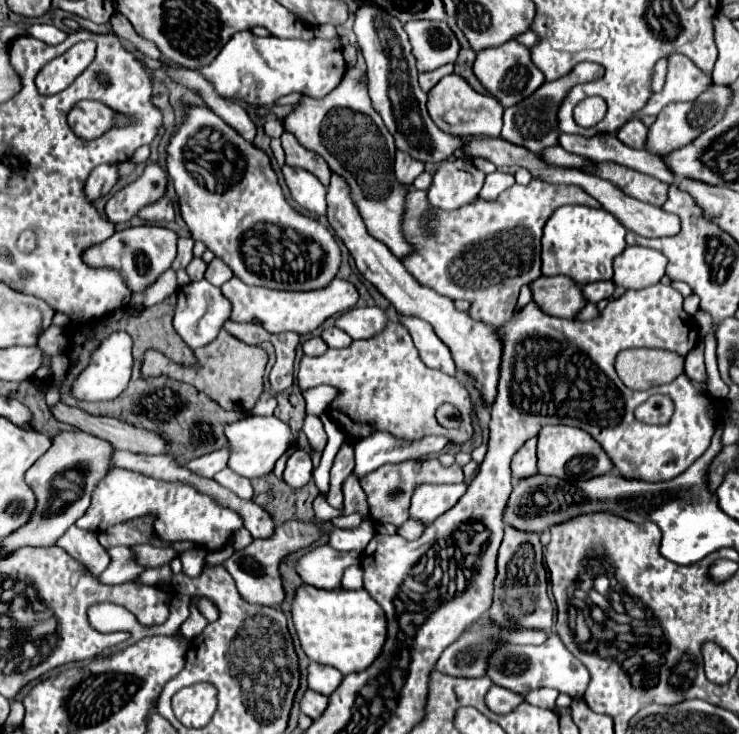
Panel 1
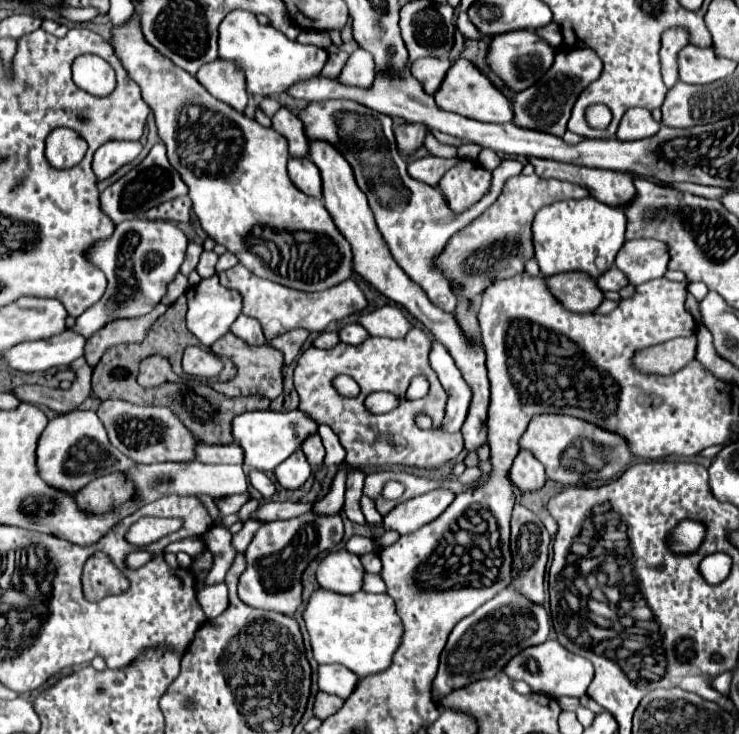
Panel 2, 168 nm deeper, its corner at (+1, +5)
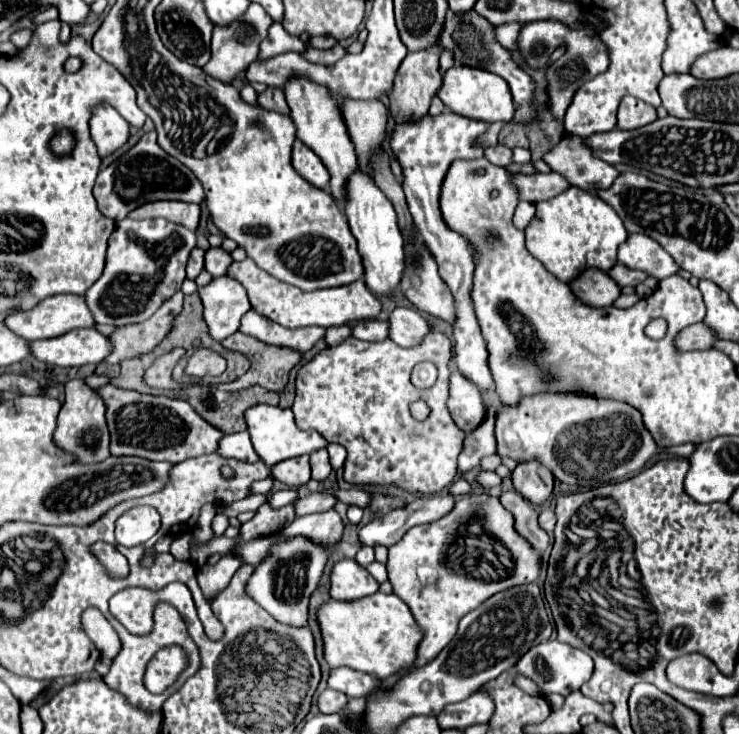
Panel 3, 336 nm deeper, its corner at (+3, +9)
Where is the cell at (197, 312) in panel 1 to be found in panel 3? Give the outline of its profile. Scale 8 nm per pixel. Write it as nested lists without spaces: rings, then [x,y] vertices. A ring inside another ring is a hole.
[[[217,277],[209,285],[199,287],[199,297],[201,297],[201,303],[203,303],[203,319],[205,319],[207,327],[209,327],[209,335],[215,341],[221,341],[221,339],[229,337],[229,335],[233,335],[239,329],[241,317],[251,309],[249,301],[247,301],[245,287],[241,287],[231,277]]]

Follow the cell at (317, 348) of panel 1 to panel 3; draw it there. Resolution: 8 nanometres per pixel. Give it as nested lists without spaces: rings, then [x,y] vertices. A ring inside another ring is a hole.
[[[339,325],[339,327],[331,327],[325,333],[325,341],[327,345],[339,345],[343,339],[347,339],[351,335],[351,327],[349,325]]]

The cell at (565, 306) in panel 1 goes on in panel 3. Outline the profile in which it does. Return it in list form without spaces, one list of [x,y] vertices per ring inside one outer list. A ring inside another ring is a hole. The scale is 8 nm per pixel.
[[[585,269],[573,281],[569,281],[573,293],[591,307],[607,307],[621,295],[619,285],[601,269]]]

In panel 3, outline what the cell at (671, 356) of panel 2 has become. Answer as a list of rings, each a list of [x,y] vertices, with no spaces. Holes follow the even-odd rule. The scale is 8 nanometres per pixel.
[[[695,323],[685,327],[677,337],[675,337],[675,347],[677,351],[701,351],[709,349],[715,341],[715,335],[711,329],[703,323]]]

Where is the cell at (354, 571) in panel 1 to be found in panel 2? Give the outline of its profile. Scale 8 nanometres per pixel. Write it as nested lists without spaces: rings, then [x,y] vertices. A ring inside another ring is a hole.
[[[371,573],[365,575],[365,585],[363,585],[363,589],[365,589],[365,591],[371,591],[371,593],[385,593],[385,591],[387,591],[383,579],[381,579],[379,575],[371,575]]]

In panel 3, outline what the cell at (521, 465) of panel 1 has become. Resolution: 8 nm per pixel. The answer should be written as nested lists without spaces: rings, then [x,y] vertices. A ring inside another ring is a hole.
[[[537,459],[519,463],[513,469],[511,479],[515,491],[521,493],[533,505],[545,503],[553,491],[553,475]]]

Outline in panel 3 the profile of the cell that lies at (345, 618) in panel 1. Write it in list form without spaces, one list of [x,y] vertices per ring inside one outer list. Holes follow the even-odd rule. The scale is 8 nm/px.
[[[379,591],[373,593],[373,597],[361,597],[361,601],[327,599],[317,609],[317,623],[321,627],[323,655],[329,667],[351,667],[377,679],[407,669],[415,661],[417,645],[423,637],[409,607],[393,593],[385,595]]]

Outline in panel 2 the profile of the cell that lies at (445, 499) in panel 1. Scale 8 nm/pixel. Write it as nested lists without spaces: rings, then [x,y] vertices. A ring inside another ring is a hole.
[[[435,489],[413,497],[409,501],[401,501],[383,517],[383,529],[397,531],[399,535],[409,535],[419,527],[437,519],[455,499],[455,493],[449,489]]]

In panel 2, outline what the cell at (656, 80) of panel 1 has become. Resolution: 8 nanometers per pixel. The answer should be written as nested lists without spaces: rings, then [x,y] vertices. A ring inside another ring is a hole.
[[[671,27],[661,37],[661,73],[667,87],[673,87],[679,81],[679,69],[677,69],[677,53],[687,47],[689,31],[685,27]]]

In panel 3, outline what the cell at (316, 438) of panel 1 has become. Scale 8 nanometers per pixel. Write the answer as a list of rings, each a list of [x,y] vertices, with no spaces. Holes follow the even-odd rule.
[[[317,449],[317,453],[311,453],[311,455],[309,455],[309,463],[311,463],[313,479],[317,479],[317,481],[323,481],[323,479],[331,473],[327,449]]]

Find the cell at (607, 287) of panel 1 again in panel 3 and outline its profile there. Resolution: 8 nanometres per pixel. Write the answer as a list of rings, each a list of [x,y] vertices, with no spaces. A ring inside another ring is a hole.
[[[617,263],[617,265],[609,271],[609,275],[613,277],[613,281],[617,281],[617,285],[619,285],[619,287],[625,287],[625,285],[635,287],[637,283],[641,283],[641,281],[645,281],[645,279],[647,279],[647,273],[627,269],[627,267],[625,267],[625,265],[621,265],[621,263]]]

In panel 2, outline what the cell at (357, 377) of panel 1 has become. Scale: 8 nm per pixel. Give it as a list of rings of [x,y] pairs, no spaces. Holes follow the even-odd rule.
[[[411,329],[411,333],[407,333],[405,339],[383,339],[383,337],[369,337],[367,341],[363,341],[363,345],[347,345],[347,343],[339,343],[335,345],[333,349],[317,349],[317,347],[309,347],[297,361],[297,367],[295,367],[295,389],[299,393],[299,409],[303,413],[307,413],[307,417],[311,417],[317,425],[329,425],[335,435],[339,437],[341,445],[345,447],[347,451],[347,465],[353,467],[353,469],[361,469],[361,467],[367,467],[367,465],[375,465],[375,467],[381,467],[381,465],[409,465],[409,467],[419,467],[419,469],[439,469],[443,467],[447,461],[453,461],[457,459],[457,455],[463,451],[463,437],[459,433],[443,433],[441,431],[441,421],[445,417],[445,403],[447,403],[447,395],[443,391],[443,387],[439,385],[439,379],[437,379],[437,373],[429,367],[429,351],[431,351],[431,337],[421,331],[421,329]],[[337,375],[349,375],[353,377],[359,387],[361,387],[361,393],[359,397],[343,397],[335,391],[333,387],[333,379]],[[417,375],[425,375],[427,381],[429,381],[429,393],[423,397],[423,399],[417,399],[417,401],[403,401],[395,411],[387,413],[387,415],[373,415],[365,409],[363,401],[369,393],[373,391],[391,391],[391,393],[397,393],[397,395],[403,395],[411,383],[413,377]],[[415,411],[425,411],[431,419],[433,419],[433,427],[431,431],[421,431],[417,425],[415,425]],[[385,433],[397,433],[393,443],[389,441],[389,437],[385,437]]]

